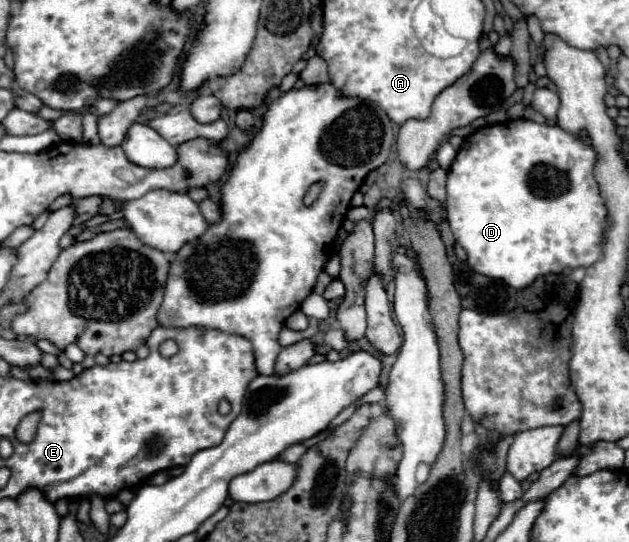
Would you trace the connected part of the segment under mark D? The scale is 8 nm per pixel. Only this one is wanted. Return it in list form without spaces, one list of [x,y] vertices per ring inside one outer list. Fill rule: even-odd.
[[[508,120],[504,124],[494,124],[494,126],[486,126],[476,130],[472,136],[468,136],[462,144],[462,148],[458,150],[458,156],[454,160],[454,164],[450,166],[448,172],[448,184],[446,184],[446,192],[448,192],[448,224],[450,230],[454,234],[454,240],[466,250],[468,254],[468,264],[474,268],[474,272],[484,274],[488,278],[494,280],[504,280],[508,286],[512,288],[524,288],[528,284],[532,284],[536,278],[540,276],[548,276],[548,274],[564,274],[566,270],[574,270],[580,266],[590,266],[596,260],[602,258],[602,230],[606,226],[606,204],[602,204],[602,196],[598,190],[598,182],[594,178],[594,162],[596,162],[596,152],[592,150],[586,132],[582,132],[580,136],[572,136],[568,132],[564,132],[558,126],[548,126],[548,124],[538,124],[534,120]]]

